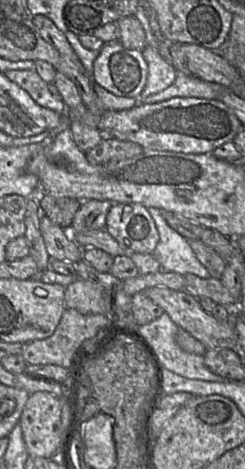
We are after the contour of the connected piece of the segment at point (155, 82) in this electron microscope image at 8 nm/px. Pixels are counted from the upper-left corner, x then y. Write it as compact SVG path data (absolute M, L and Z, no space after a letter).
M147 45L141 52L148 65L146 85L140 95L145 98L171 86L177 77L177 71L154 47Z

